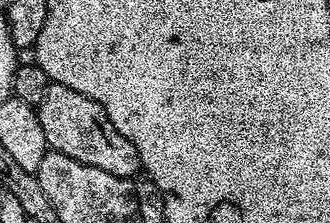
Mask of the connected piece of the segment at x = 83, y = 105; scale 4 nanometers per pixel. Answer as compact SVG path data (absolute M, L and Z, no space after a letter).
M50 83L46 87L46 96L40 105L35 106L35 111L51 152L70 155L70 159L78 159L78 163L110 171L110 175L132 179L141 172L134 143L130 143L126 135L119 133L118 127L110 123L106 111L102 111L102 107L94 103L94 99L78 95L78 91L70 91L70 87L65 85Z

